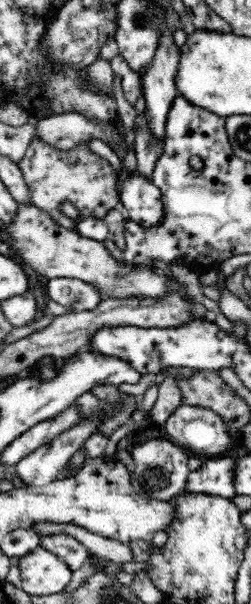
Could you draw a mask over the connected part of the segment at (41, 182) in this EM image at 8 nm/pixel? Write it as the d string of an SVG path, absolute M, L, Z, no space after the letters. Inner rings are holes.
M35 134L23 158L17 165L21 169L25 182L29 187L32 204L45 211L55 223L76 231L79 219L93 217L104 219L105 215L117 206L120 201L118 177L111 163L90 149L91 141L84 141L71 150L63 150L55 145L47 144ZM61 202L71 202L79 210L80 218L63 217L59 211Z

